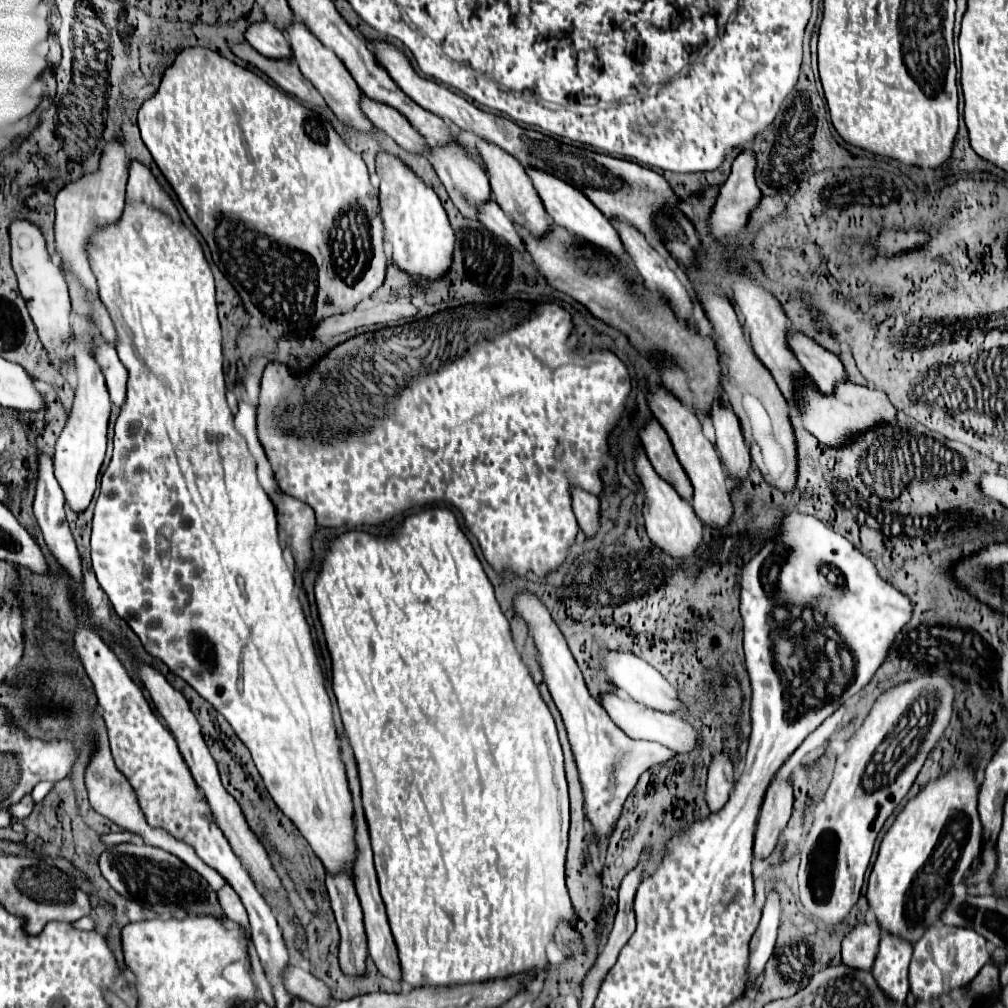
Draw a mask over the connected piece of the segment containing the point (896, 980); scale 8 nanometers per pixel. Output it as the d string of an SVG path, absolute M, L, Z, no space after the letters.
M883 932L879 942L879 952L873 962L873 976L881 990L895 1002L905 1002L909 992L909 962L913 946L903 938Z

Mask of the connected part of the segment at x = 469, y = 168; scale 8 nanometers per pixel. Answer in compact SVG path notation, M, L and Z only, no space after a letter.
M427 140L427 144L429 144L429 160L431 160L437 176L445 184L451 200L457 204L457 208L461 210L463 216L469 216L469 218L477 220L477 208L475 208L475 204L483 204L485 200L489 200L489 192L491 192L489 178L485 174L485 170L481 170L479 162L473 160L473 156L469 156L465 152L465 148L461 144L457 144L455 140L447 142L443 146L435 144L433 140Z

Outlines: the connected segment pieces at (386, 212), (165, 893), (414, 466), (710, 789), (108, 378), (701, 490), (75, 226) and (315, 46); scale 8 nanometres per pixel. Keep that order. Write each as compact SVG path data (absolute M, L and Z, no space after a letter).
M379 152L375 164L377 174L381 178L379 200L389 254L411 278L439 278L449 268L451 252L455 246L455 234L449 226L439 196L401 158L387 152Z
M117 844L109 846L101 856L99 856L99 868L103 878L111 884L113 890L117 890L121 896L135 900L139 904L147 904L155 912L163 912L167 908L167 902L177 904L185 908L187 914L197 914L197 916L215 916L215 918L225 918L219 898L215 890L201 878L195 870L185 866L177 856L155 848L147 844Z
M509 300L497 308L485 308L475 304L465 304L449 310L441 310L431 318L413 320L409 324L381 328L377 332L365 332L355 338L349 338L335 348L331 348L325 356L321 356L311 368L307 368L301 376L295 376L293 370L285 364L271 362L267 364L261 390L259 390L259 408L257 408L257 436L263 446L267 460L271 462L277 486L293 496L309 504L315 512L317 524L323 528L339 528L339 526L379 526L385 520L391 520L395 514L409 510L411 506L425 504L451 504L455 506L465 520L465 526L479 540L485 560L493 566L499 576L525 576L527 572L535 572L539 578L547 578L553 574L569 556L571 544L579 532L573 508L571 508L571 488L577 486L589 494L599 496L603 492L601 470L605 468L603 456L609 452L609 434L617 426L619 416L623 412L623 404L631 392L631 378L627 366L605 348L581 354L575 348L569 348L567 340L573 332L573 316L555 302L531 304L525 300Z
M721 752L715 754L715 760L709 768L709 778L707 778L707 790L705 790L705 800L711 812L719 812L725 802L729 800L729 792L735 786L735 770L727 756Z
M95 338L93 340L93 358L97 360L103 376L105 376L105 384L111 396L111 402L115 406L123 406L125 402L125 384L127 384L127 370L121 364L115 346Z
M655 384L649 386L649 404L651 404L655 418L659 420L663 430L669 434L671 446L695 488L695 496L693 496L695 514L705 526L711 526L717 530L729 526L733 518L733 504L731 504L731 496L727 490L727 474L721 466L715 446L703 436L697 416L691 410L687 412L687 408L679 400L673 400L671 394L667 394L661 386L655 386Z
M113 138L103 148L99 168L89 176L83 174L81 178L65 184L65 188L59 190L55 198L55 210L57 210L55 250L59 258L63 260L63 270L73 272L89 292L97 292L97 286L95 286L95 276L89 268L89 260L85 256L85 244L87 244L91 230L111 224L121 216L121 208L125 200L125 186L127 186L127 168L129 166L127 166L123 140Z
M293 18L293 22L289 26L285 26L283 32L289 38L291 52L293 52L293 58L297 62L301 74L305 78L309 78L309 82L321 92L323 100L335 112L335 116L339 120L343 120L345 124L355 126L357 130L371 130L373 124L367 120L367 116L361 112L361 106L359 106L361 90L357 88L357 82L349 74L349 70L343 66L343 62L335 56L335 52L329 50L327 46L323 46L321 40L309 28L305 28L305 24L299 18Z

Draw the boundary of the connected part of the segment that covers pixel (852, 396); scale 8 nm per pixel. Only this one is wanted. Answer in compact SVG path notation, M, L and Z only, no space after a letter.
M845 382L845 384L839 384L837 386L837 392L833 396L825 396L823 392L813 392L813 404L809 404L809 416L801 416L801 412L793 412L791 408L791 416L797 416L801 418L801 422L807 426L807 430L821 442L825 444L827 448L835 448L835 450L841 450L849 444L855 442L857 436L861 436L863 432L871 430L871 428L877 428L877 426L887 426L887 424L897 424L897 410L893 408L893 404L889 404L887 396L883 392L877 392L877 390L869 390L865 386L857 386L853 382Z

